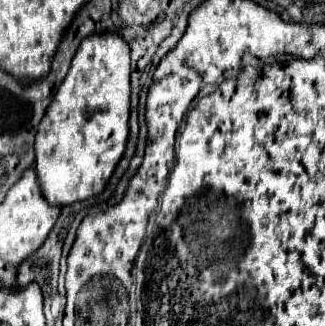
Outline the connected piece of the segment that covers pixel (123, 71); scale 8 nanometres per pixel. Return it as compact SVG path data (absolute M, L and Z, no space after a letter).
M103 33L91 35L81 41L71 69L61 83L55 99L47 107L39 131L35 135L35 171L43 197L49 205L73 205L105 191L117 163L121 161L129 139L129 111L131 111L131 87L129 87L131 63L129 49L121 35Z

